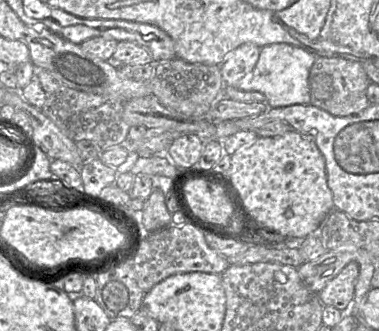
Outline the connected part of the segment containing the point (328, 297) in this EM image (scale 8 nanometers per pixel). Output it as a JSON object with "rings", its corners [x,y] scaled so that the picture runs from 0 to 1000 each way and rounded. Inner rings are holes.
{"rings":[[[921,792],[860,864],[839,885],[858,924],[876,924],[913,949],[934,897],[937,855],[947,831],[947,801]]]}

